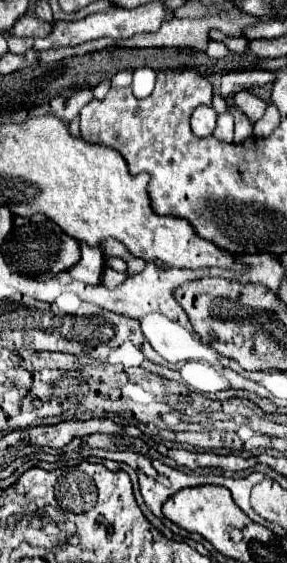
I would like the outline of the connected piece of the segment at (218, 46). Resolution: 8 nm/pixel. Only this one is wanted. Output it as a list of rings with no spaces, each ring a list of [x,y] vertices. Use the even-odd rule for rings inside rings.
[[[210,41],[206,54],[209,58],[212,59],[224,59],[228,55],[228,49],[224,43],[218,43],[218,41]]]

